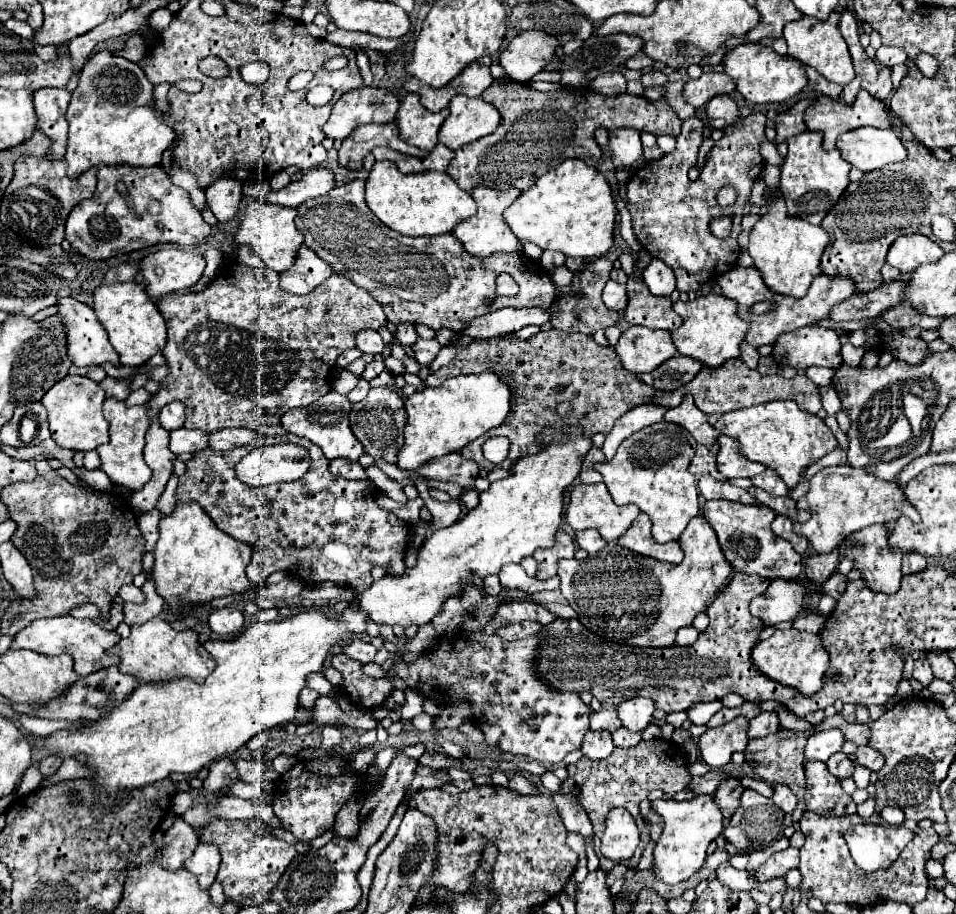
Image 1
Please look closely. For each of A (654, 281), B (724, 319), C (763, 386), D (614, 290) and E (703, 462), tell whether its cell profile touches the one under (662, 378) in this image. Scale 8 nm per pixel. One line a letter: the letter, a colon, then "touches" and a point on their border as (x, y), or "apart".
A: apart
B: touches (691, 358)
C: touches (694, 376)
D: apart
E: apart

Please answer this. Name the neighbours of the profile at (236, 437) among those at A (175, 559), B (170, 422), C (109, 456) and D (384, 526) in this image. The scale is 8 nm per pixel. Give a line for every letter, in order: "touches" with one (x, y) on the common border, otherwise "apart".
A: apart
B: apart
C: apart
D: touches (231, 448)

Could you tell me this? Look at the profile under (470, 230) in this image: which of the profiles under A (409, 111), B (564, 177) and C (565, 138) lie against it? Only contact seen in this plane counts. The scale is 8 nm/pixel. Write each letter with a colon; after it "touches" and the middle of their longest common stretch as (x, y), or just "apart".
A: apart
B: touches (508, 224)
C: touches (496, 188)

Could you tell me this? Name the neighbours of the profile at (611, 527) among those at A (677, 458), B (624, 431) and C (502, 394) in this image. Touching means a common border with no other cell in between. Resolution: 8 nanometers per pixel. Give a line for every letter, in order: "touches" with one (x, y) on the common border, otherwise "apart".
A: touches (615, 502)
B: apart
C: apart

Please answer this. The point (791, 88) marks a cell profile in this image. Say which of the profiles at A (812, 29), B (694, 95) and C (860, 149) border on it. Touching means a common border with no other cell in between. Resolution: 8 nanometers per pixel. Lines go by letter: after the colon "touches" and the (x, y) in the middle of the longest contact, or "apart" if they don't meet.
A: touches (796, 58)
B: touches (732, 80)
C: apart

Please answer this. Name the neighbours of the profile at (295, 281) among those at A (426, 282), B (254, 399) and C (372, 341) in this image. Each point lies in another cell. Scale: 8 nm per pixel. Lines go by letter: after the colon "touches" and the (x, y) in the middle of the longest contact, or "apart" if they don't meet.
A: touches (320, 257)
B: touches (300, 294)
C: apart

